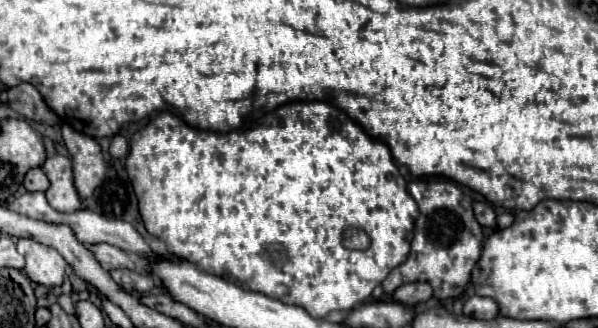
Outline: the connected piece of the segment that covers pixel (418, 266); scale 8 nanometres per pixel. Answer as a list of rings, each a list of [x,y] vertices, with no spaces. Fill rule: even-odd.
[[[412,180],[408,184],[410,196],[420,208],[420,216],[414,224],[414,238],[406,262],[390,270],[384,280],[384,292],[390,296],[398,286],[408,282],[428,282],[434,290],[434,298],[448,300],[464,294],[470,282],[470,272],[476,266],[482,252],[482,226],[472,212],[472,198],[464,190],[448,180]],[[480,234],[480,244],[478,244]]]

